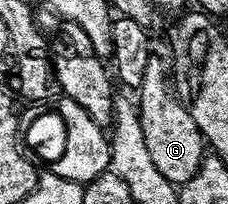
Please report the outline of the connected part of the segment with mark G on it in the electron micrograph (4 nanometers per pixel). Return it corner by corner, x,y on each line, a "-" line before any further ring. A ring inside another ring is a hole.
154,55
151,56
148,67
144,67
144,83
140,83
136,90
136,108
152,164
156,166
156,171
160,171
160,175
164,175
164,179
168,179
175,187
180,187
200,171
208,146
200,127
196,127
196,119
192,119
185,104
172,88
164,61
163,65
158,55

